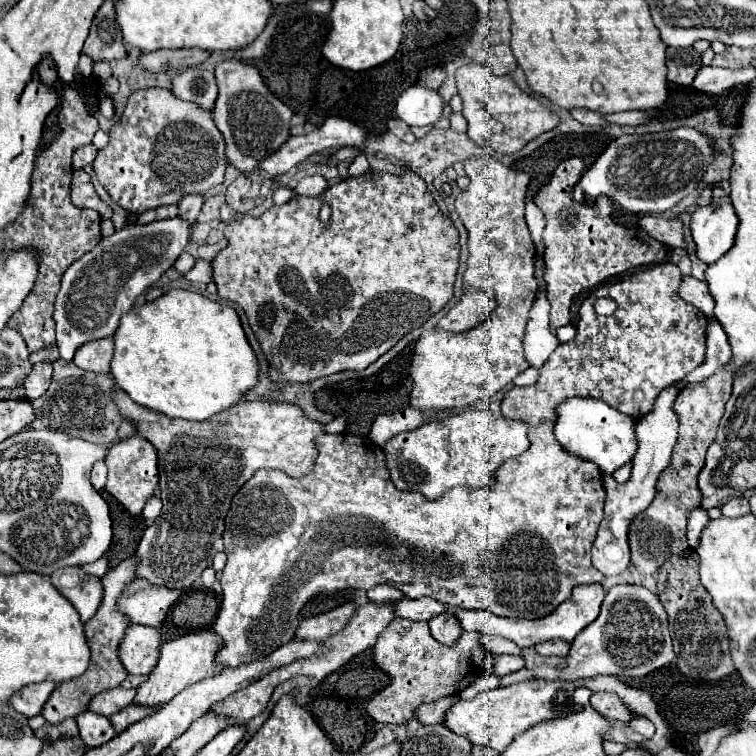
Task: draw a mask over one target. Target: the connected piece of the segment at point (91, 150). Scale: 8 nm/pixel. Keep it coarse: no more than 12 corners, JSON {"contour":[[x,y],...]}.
{"contour":[[94,144],[80,146],[74,152],[72,166],[92,164],[98,150]]}

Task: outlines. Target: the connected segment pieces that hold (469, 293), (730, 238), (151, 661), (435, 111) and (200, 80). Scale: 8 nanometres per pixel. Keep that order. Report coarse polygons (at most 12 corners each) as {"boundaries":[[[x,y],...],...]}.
{"boundaries":[[[466,290],[438,322],[444,332],[468,332],[492,316],[492,290]],[[728,200],[694,210],[698,258],[714,264],[732,248],[740,220]],[[130,624],[120,660],[128,674],[150,674],[160,632]],[[416,84],[400,94],[396,116],[410,126],[440,120],[440,90]],[[186,68],[172,92],[212,110],[218,94],[214,72]]]}

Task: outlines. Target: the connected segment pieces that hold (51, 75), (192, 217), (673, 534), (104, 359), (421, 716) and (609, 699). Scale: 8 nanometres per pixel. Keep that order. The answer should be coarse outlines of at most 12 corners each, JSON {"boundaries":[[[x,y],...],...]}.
{"boundaries":[[[50,58],[40,64],[40,76],[46,84],[56,82],[56,70]],[[186,196],[178,216],[194,224],[202,208],[202,196]],[[718,370],[686,384],[656,498],[632,520],[632,564],[654,574],[688,548],[696,478],[730,398]],[[114,338],[80,346],[74,364],[108,374]],[[458,694],[424,704],[416,710],[422,724],[444,724]],[[594,692],[590,706],[610,720],[630,722],[630,710],[614,692]]]}

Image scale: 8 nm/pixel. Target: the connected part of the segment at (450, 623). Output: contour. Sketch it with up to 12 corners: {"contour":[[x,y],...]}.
{"contour":[[452,610],[434,616],[428,626],[438,642],[452,644],[462,634]]}

